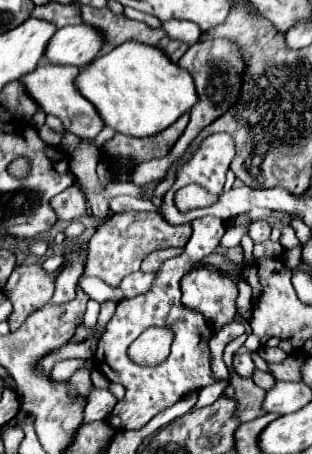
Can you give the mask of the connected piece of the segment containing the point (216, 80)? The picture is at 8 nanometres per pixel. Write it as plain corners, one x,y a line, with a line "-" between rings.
214,38
214,40
204,40
204,42
196,42
194,46
188,48
188,52
178,60
178,66
180,68
188,68
190,76
194,78
194,84
196,84
196,96
198,96
198,102
192,106
190,110
190,122
184,130
184,134
180,136
180,140
174,144
174,148
170,150
168,156
164,158
158,158
154,162
144,162
140,164
138,168
132,173
132,183
138,184
138,186
144,186
144,184
150,184
150,182
160,182
168,168
184,156
184,152
188,150
188,146
192,144
192,140
200,134
202,128
206,128
212,120
216,120
218,116
222,116
238,98
238,92
240,92
240,74
244,70
244,62
242,62
242,56
238,54
238,48
228,42
226,38

